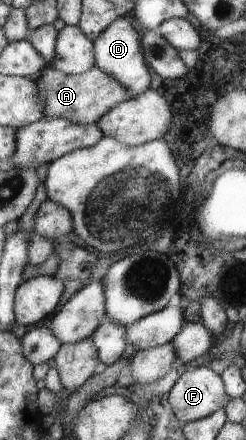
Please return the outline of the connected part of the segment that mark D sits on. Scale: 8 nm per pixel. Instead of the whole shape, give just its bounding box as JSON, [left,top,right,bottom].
[94,17,152,97]

